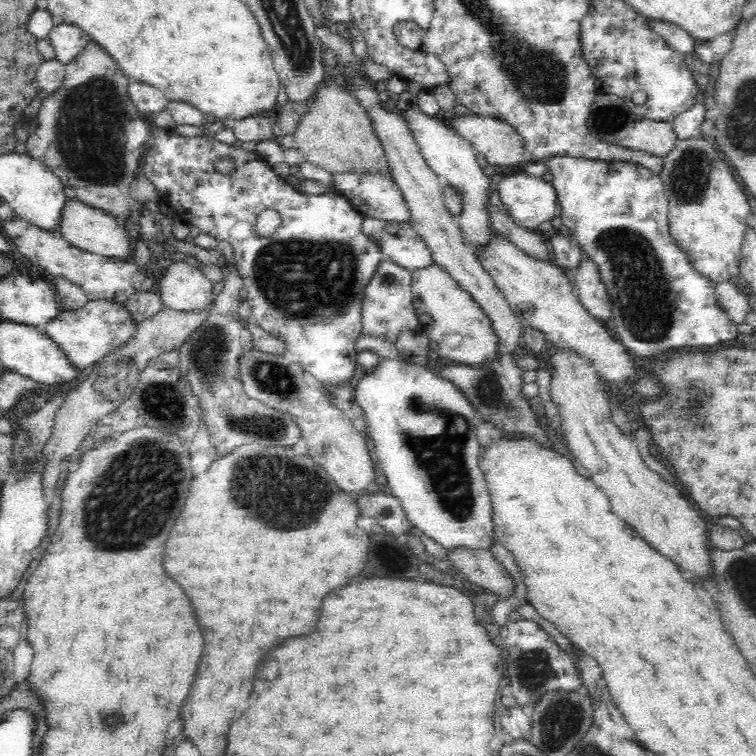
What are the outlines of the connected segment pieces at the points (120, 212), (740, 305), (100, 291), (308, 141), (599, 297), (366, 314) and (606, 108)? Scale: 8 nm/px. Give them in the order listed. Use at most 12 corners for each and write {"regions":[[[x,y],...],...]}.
{"regions":[[[96,41],[43,95],[26,153],[130,216],[151,122]],[[731,281],[715,286],[717,304],[737,325],[751,311],[746,294]],[[24,218],[3,231],[32,264],[88,301],[124,305],[154,289],[134,263],[80,250]],[[323,84],[293,141],[334,176],[393,180],[375,121]],[[582,252],[570,276],[580,303],[609,323],[611,300],[598,265]],[[380,262],[364,290],[362,333],[420,333],[411,273]],[[598,93],[585,125],[608,144],[664,158],[673,123],[648,120]]]}

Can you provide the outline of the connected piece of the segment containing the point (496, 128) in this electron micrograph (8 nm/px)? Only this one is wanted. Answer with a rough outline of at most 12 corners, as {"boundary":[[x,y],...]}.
{"boundary":[[455,115],[450,126],[489,167],[524,162],[524,137],[508,121]]}

